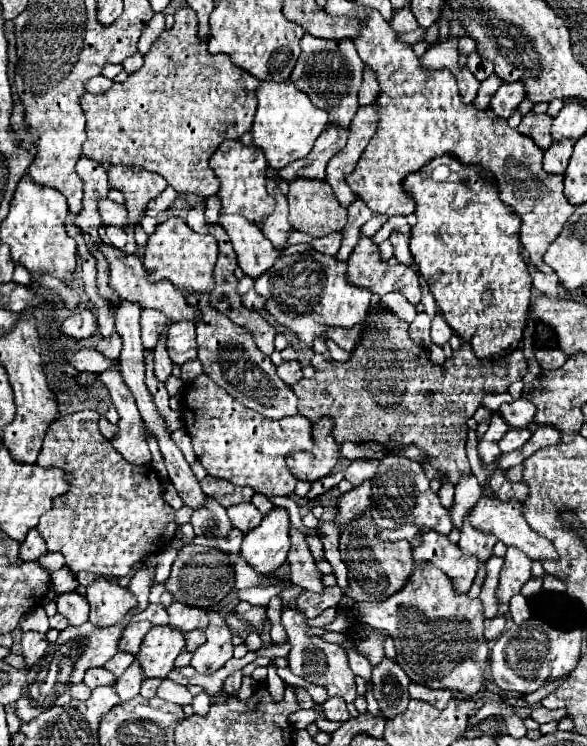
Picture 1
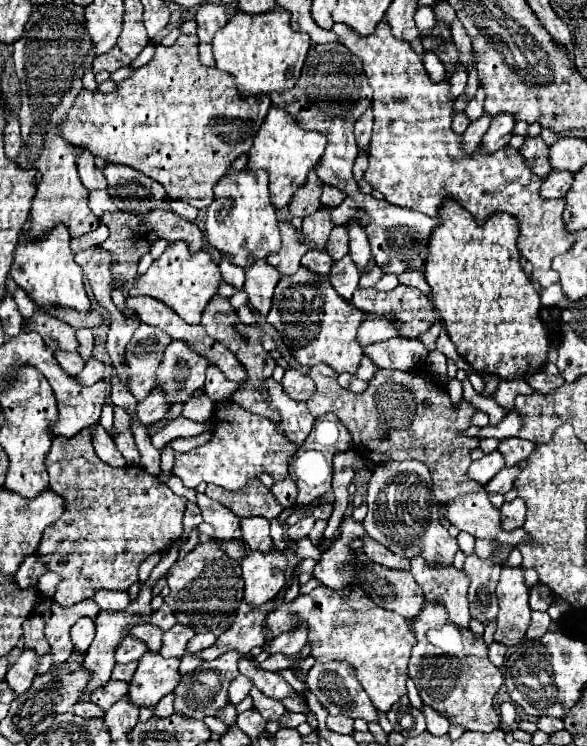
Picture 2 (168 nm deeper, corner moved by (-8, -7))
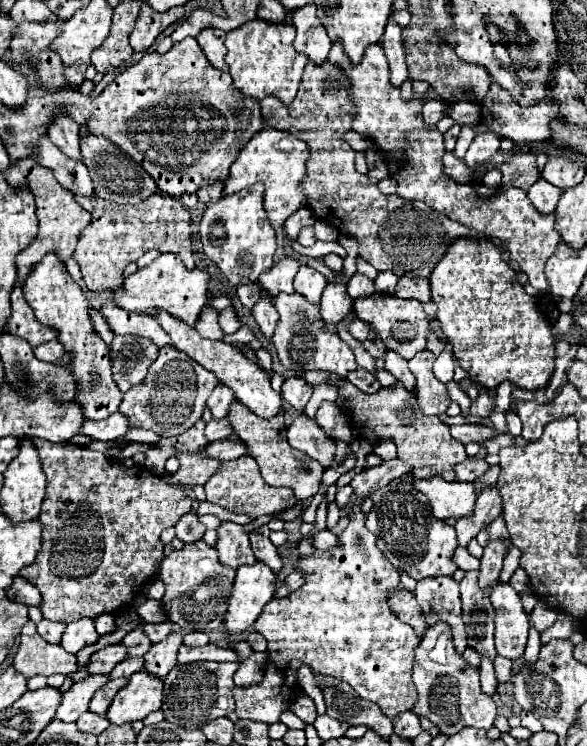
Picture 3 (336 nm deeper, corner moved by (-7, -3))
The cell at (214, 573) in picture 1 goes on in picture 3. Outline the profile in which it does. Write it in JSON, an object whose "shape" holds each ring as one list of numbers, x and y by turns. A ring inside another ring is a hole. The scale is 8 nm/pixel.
{"shape":[[199,540,193,544,185,544,181,550,173,550,161,562,159,578,165,582,167,588,161,600,165,614,171,622,181,626,183,632,211,632,221,626,221,620,225,616,225,598,229,598,229,588,235,580,235,570,225,568,219,562,215,548]]}

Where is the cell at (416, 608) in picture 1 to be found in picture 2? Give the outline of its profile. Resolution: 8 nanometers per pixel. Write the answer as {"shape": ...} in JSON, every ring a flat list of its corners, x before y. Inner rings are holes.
{"shape":[[440,600,426,602,420,614,410,620,410,628,418,642,412,648,408,674,414,680,422,702,448,714,452,722,462,724,466,730,496,730,500,726,500,718,494,710,494,696,504,678,500,676,500,668,490,662,484,638,476,638,470,628,452,624,446,606]]}

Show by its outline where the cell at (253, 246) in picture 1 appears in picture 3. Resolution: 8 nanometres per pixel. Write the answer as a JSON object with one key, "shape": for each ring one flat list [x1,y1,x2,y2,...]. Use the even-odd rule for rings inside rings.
{"shape":[[261,292,261,294,263,294,263,298,253,306,253,318,259,324,263,336,271,338,273,332,275,332,277,320,279,320,279,312,275,310,273,302,269,300,269,296,265,296,265,292]]}

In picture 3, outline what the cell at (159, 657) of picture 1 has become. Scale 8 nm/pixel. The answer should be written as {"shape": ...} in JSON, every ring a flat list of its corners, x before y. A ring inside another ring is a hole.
{"shape":[[137,672,129,678,129,684,117,692,105,718,115,724,127,724,143,720,163,704,163,680,153,680,147,672]]}

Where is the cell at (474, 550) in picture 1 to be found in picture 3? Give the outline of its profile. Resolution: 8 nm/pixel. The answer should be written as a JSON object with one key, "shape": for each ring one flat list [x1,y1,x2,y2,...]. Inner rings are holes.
{"shape":[[467,572,461,582,461,602,463,602,463,622,467,632,467,646,479,656,495,660,493,644,493,606,489,602,489,590,481,590,477,584,477,572]]}

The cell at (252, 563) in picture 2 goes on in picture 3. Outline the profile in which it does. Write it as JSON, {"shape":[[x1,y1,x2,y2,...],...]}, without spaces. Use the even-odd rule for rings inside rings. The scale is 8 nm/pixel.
{"shape":[[257,562,249,568,237,568,237,576,227,598,227,614,223,630,231,636,245,632,261,614,263,606,273,598,277,588,275,572]]}

